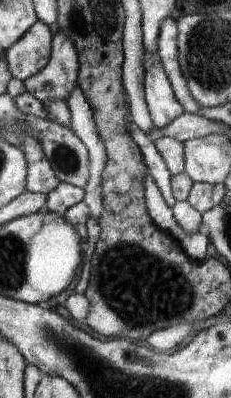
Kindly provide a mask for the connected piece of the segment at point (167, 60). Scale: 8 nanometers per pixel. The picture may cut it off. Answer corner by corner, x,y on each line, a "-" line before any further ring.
172,16
163,18
159,24
156,54
172,88
175,100
181,105
185,113
199,115
200,108
190,97
185,81
179,72
176,55
176,19

